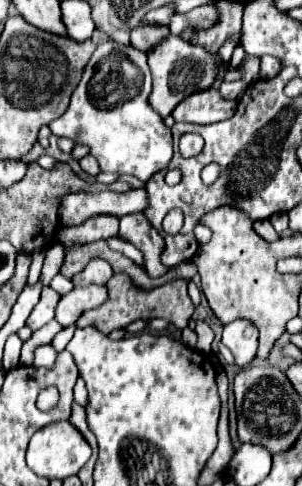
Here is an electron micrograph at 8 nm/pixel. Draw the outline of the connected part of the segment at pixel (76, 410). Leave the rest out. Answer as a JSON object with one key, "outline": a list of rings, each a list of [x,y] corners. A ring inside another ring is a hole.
{"outline":[[[77,401],[73,403],[73,407],[71,407],[71,419],[69,419],[69,423],[73,423],[79,431],[81,431],[81,435],[85,437],[85,439],[91,439],[91,445],[93,447],[97,447],[95,445],[95,435],[89,431],[89,427],[87,427],[87,421],[85,421],[85,407],[81,407]]]}

